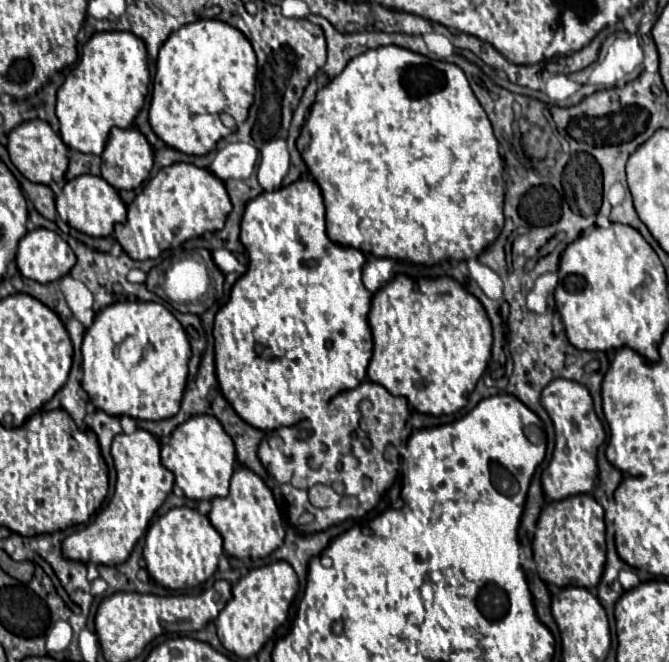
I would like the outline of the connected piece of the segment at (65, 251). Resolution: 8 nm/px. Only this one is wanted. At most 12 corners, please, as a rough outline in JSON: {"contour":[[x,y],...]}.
{"contour":[[33,229],[17,249],[17,269],[37,283],[65,277],[71,247]]}

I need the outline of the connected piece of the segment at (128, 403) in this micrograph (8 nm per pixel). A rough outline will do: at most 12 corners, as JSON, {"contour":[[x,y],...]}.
{"contour":[[121,301],[85,331],[97,409],[177,415],[191,347],[163,305]]}

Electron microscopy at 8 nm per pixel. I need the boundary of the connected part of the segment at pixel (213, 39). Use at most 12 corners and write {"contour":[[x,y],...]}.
{"contour":[[201,19],[161,47],[149,123],[207,155],[255,99],[241,31]]}

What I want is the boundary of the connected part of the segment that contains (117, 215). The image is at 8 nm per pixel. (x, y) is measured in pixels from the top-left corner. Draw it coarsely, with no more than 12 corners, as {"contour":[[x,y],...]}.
{"contour":[[95,175],[63,187],[69,225],[109,237],[125,223],[119,193]]}

